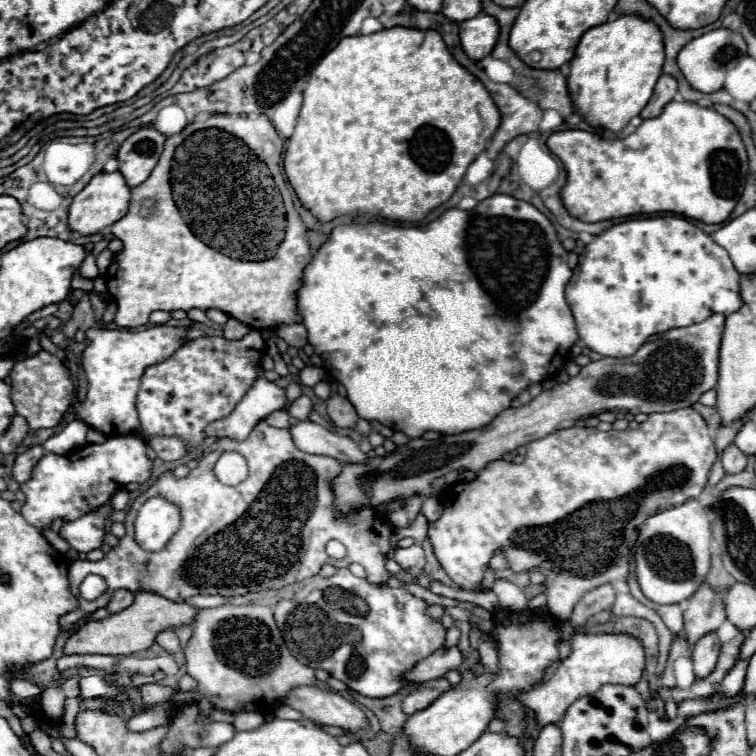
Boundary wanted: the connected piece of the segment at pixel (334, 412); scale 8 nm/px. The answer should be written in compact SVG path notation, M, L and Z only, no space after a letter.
M333 392L333 396L327 400L327 414L337 428L353 428L359 420L351 402L347 398L341 398L337 392Z

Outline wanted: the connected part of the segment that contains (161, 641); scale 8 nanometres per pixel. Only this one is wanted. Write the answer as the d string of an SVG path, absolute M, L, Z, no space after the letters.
M165 630L165 632L161 632L161 634L157 636L155 642L157 642L161 648L165 648L169 654L177 654L177 652L183 650L181 644L179 644L179 638L175 636L173 630Z

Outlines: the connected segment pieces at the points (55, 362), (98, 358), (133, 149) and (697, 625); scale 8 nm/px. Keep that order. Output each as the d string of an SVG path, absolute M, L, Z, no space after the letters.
M45 350L29 356L27 360L19 360L19 364L15 364L15 368L9 372L9 378L13 406L17 414L27 420L31 430L55 428L75 398L75 384L71 380L69 368L65 368L65 364L55 354Z
M151 326L145 330L121 330L121 328L91 328L87 330L89 344L83 352L83 370L89 382L87 396L77 404L77 416L87 426L103 432L105 436L131 434L139 428L135 396L141 384L141 376L147 366L163 362L181 344L185 328Z
M141 128L133 132L119 148L119 172L123 174L129 188L139 186L153 172L161 152L165 136L155 128Z
M703 584L691 598L689 608L685 610L685 640L689 646L695 646L705 634L717 632L725 622L723 596L713 592Z

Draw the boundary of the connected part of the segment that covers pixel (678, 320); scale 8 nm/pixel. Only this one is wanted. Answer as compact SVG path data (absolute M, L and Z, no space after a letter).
M657 216L625 220L597 234L585 246L579 258L579 270L567 284L565 294L575 316L581 344L601 356L627 358L633 356L653 334L703 322L711 314L737 312L743 306L739 280L741 274L735 270L729 254L717 246L709 234L701 232L687 218Z

